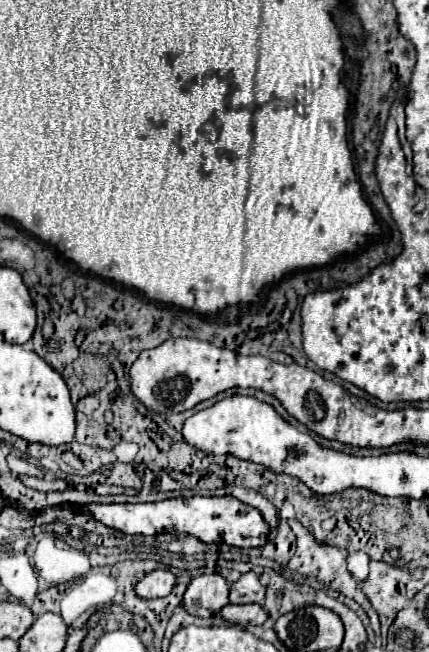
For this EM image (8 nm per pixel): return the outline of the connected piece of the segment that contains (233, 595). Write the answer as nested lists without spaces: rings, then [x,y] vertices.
[[[246,572],[238,582],[230,586],[230,604],[262,604],[266,596],[266,588],[260,584],[260,576],[256,572]]]

